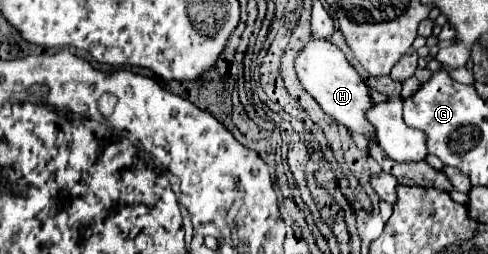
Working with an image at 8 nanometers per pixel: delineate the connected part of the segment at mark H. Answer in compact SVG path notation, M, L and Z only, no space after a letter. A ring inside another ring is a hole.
M312 36L312 40L306 44L306 48L298 52L296 74L298 74L304 90L310 92L312 98L322 106L324 114L332 116L338 124L344 124L350 132L358 132L358 134L368 136L368 140L376 140L374 128L366 120L366 112L372 106L370 90L368 90L366 82L360 78L360 74L354 70L354 66L338 50L338 46L334 46L328 40Z

